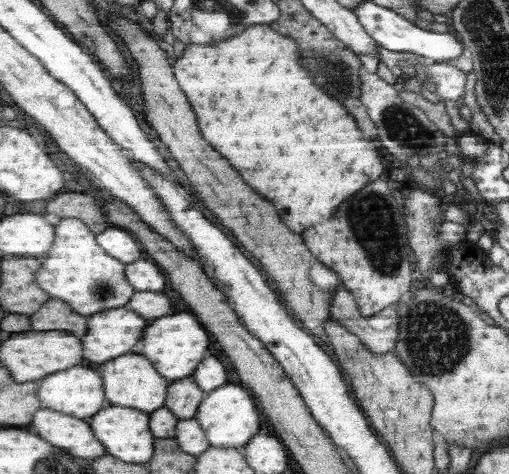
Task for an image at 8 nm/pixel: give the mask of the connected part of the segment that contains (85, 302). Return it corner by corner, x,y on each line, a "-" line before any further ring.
64,218
55,228
54,246
41,258
42,264
37,272
38,284
49,290
51,298
65,300
74,311
86,317
130,302
137,290
127,279
127,265
105,252
96,241
96,233
85,221

